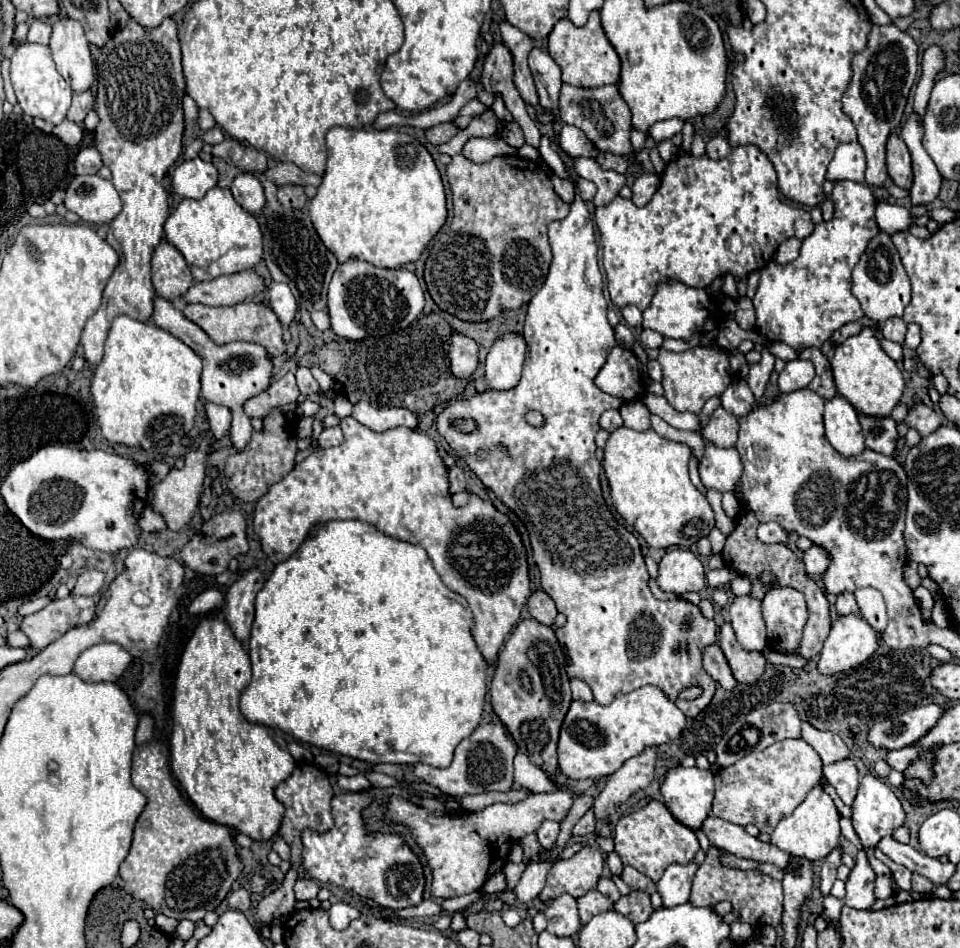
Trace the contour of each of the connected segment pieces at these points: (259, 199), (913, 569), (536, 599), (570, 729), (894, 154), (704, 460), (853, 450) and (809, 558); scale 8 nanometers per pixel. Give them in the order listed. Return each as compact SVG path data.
M241 173L235 177L233 185L231 185L231 193L235 197L235 201L247 211L253 213L257 217L257 213L261 213L261 209L265 207L265 193L263 193L263 185L261 181L251 175L251 173Z
M909 561L905 565L905 571L903 571L903 577L905 577L905 583L911 587L911 589L917 589L921 585L921 577L917 575L917 563Z
M545 591L531 593L527 607L529 607L529 613L533 619L537 619L543 625L553 625L557 609L555 609L555 601Z
M645 685L617 697L609 705L595 701L573 701L559 737L559 769L569 779L601 779L615 773L627 759L639 755L645 747L669 743L685 729L681 709L655 685Z
M891 133L887 141L887 171L897 187L903 187L903 189L911 187L913 183L911 155L907 145L901 141L897 133Z
M713 443L705 445L705 453L699 461L699 475L707 489L715 491L733 491L735 483L743 473L743 465L735 447L721 449Z
M843 397L825 401L825 435L841 455L857 455L865 449L865 437L857 421L857 411Z
M813 545L811 549L805 551L803 563L805 563L809 575L821 575L821 573L827 571L827 567L829 567L829 563L831 563L831 557L829 557L829 553L827 553L823 547Z

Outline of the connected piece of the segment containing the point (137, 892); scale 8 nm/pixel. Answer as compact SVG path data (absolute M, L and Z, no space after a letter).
M157 741L136 746L132 757L132 783L145 797L147 805L135 823L133 845L127 859L121 863L119 875L123 879L123 889L135 899L145 901L155 913L165 913L175 919L191 919L199 921L205 913L215 911L215 907L225 899L233 881L241 875L241 861L237 857L237 849L231 837L231 829L219 823L213 823L201 817L193 805L189 805L179 789L173 783L173 775L169 769L169 749Z

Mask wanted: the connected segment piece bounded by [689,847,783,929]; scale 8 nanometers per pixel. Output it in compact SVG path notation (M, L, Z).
M711 847L707 853L705 863L697 869L693 887L691 887L691 903L697 907L705 907L717 901L729 901L733 905L733 911L739 913L741 923L749 923L755 929L761 929L765 925L777 927L781 921L781 911L783 911L783 887L779 881L775 881L769 875L755 873L755 871L739 871L739 869L729 869L721 865L719 861L721 851L717 847Z

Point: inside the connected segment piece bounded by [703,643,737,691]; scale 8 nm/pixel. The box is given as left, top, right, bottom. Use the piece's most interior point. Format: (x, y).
(714, 663)

